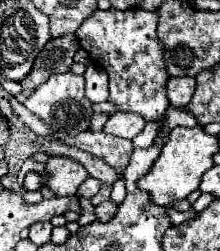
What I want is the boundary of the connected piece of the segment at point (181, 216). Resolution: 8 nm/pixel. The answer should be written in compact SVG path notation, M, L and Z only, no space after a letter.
M167 207L167 217L171 219L171 225L177 225L177 223L183 223L183 221L187 221L187 219L191 219L193 217L193 209L189 209L189 211L185 211L185 213L181 213L181 211L177 211L177 209L173 209L173 207Z

